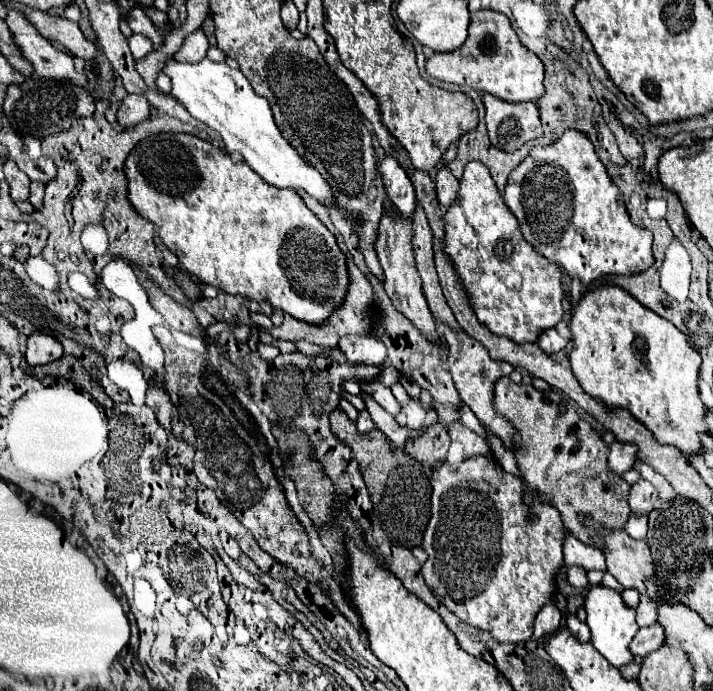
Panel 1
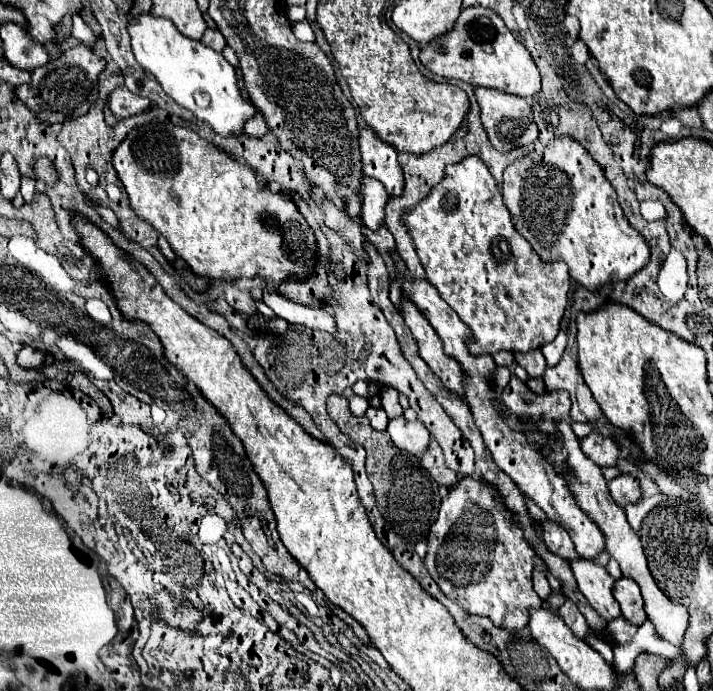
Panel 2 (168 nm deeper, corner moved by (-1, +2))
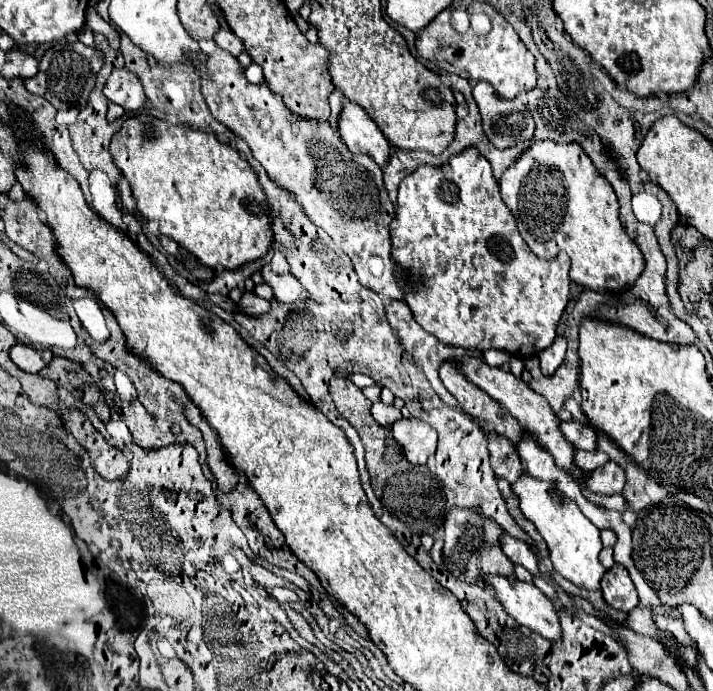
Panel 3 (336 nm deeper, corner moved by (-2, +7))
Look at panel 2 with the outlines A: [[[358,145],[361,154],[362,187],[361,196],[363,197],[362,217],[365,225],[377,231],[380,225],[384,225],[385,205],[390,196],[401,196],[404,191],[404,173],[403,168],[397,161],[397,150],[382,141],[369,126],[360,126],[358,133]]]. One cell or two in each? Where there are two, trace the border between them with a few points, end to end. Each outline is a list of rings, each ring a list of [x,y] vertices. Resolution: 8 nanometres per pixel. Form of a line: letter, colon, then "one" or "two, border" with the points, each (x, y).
A: two, border (362, 174), (376, 178), (390, 195)

